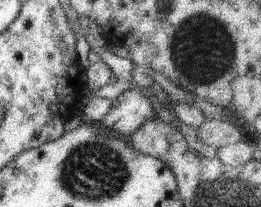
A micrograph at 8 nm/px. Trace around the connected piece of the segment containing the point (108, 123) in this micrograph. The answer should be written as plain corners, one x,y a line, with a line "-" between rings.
134,85
112,100
110,111
99,122
104,130
127,140
146,120
153,118
155,109
141,91

